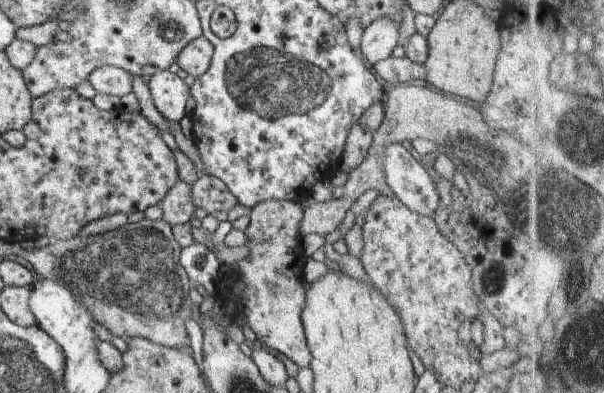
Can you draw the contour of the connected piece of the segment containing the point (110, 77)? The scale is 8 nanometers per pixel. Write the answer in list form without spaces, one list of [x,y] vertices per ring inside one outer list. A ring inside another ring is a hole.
[[[104,65],[96,68],[88,82],[98,94],[123,97],[132,92],[132,74],[116,66]]]

